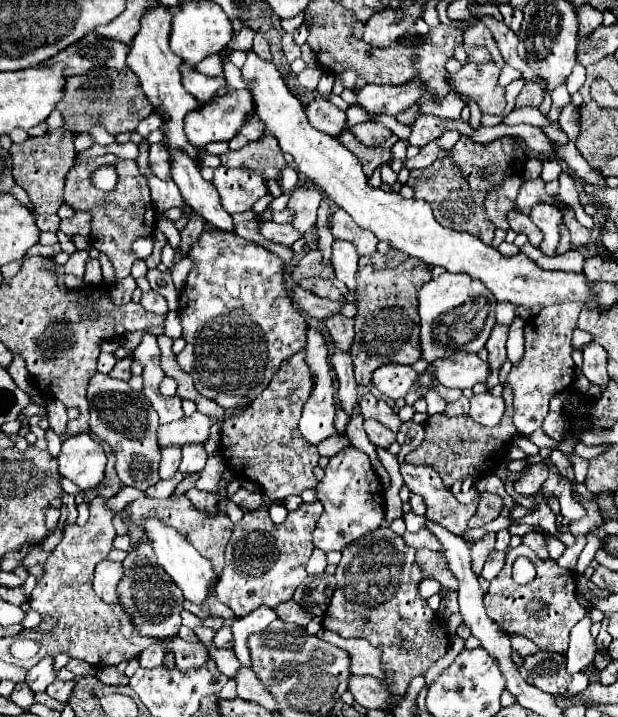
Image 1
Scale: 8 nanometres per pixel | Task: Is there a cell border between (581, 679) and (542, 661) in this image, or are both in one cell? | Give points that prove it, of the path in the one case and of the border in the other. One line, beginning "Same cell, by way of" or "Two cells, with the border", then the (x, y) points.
Two cells, with the border (560, 695), (564, 694), (567, 691), (567, 688), (571, 683), (572, 675)

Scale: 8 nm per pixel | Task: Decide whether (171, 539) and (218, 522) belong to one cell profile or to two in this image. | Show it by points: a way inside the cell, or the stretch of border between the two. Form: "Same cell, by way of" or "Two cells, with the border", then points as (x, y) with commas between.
Two cells, with the border (141, 526), (144, 517), (156, 516), (165, 524), (170, 524), (173, 528), (176, 528), (187, 537), (187, 540), (204, 559), (211, 561), (217, 578)

